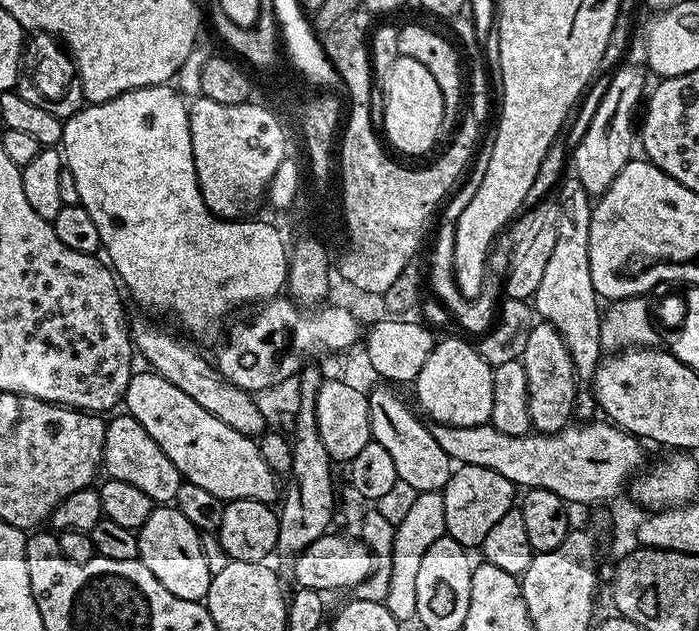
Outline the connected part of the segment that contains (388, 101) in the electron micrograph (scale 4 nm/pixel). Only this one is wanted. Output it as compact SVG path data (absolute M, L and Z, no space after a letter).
M402 55L395 57L396 61L388 68L384 76L384 132L388 135L387 143L405 152L408 156L420 156L428 152L436 144L436 139L442 135L442 118L444 103L442 90L438 90L438 82L434 82L430 70L422 66L422 62L414 62L414 58Z

